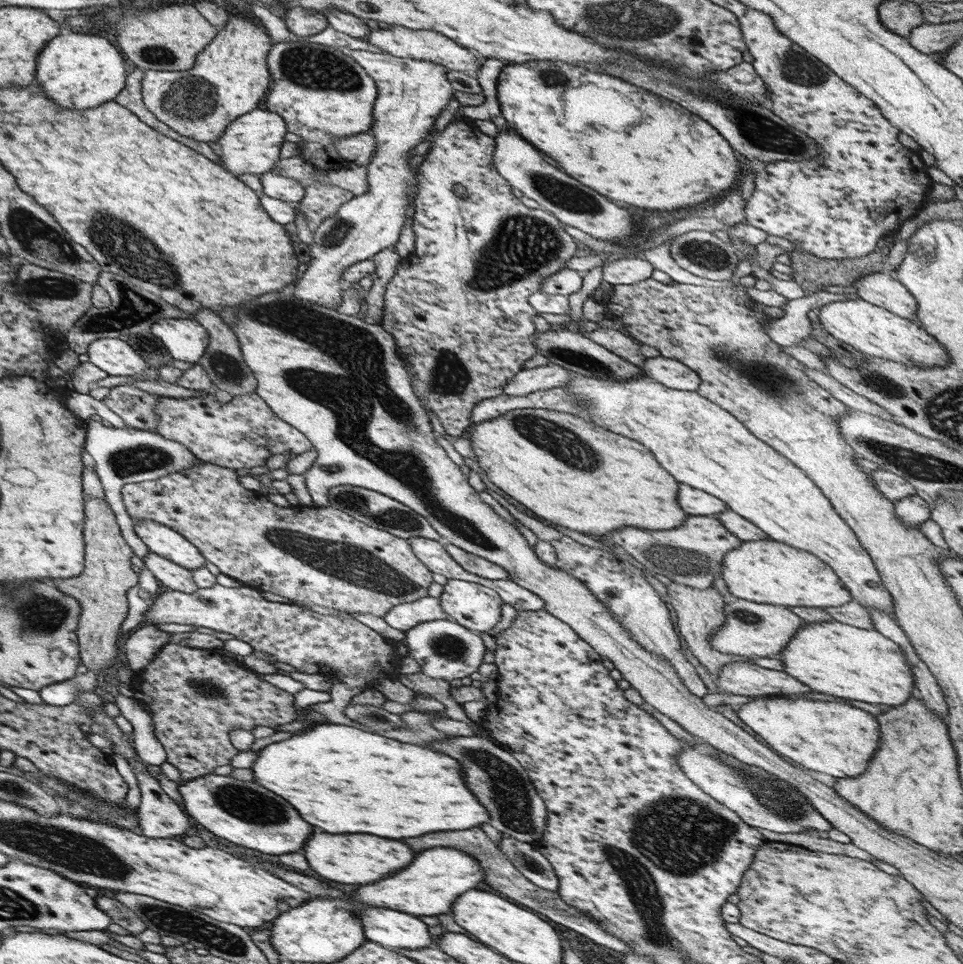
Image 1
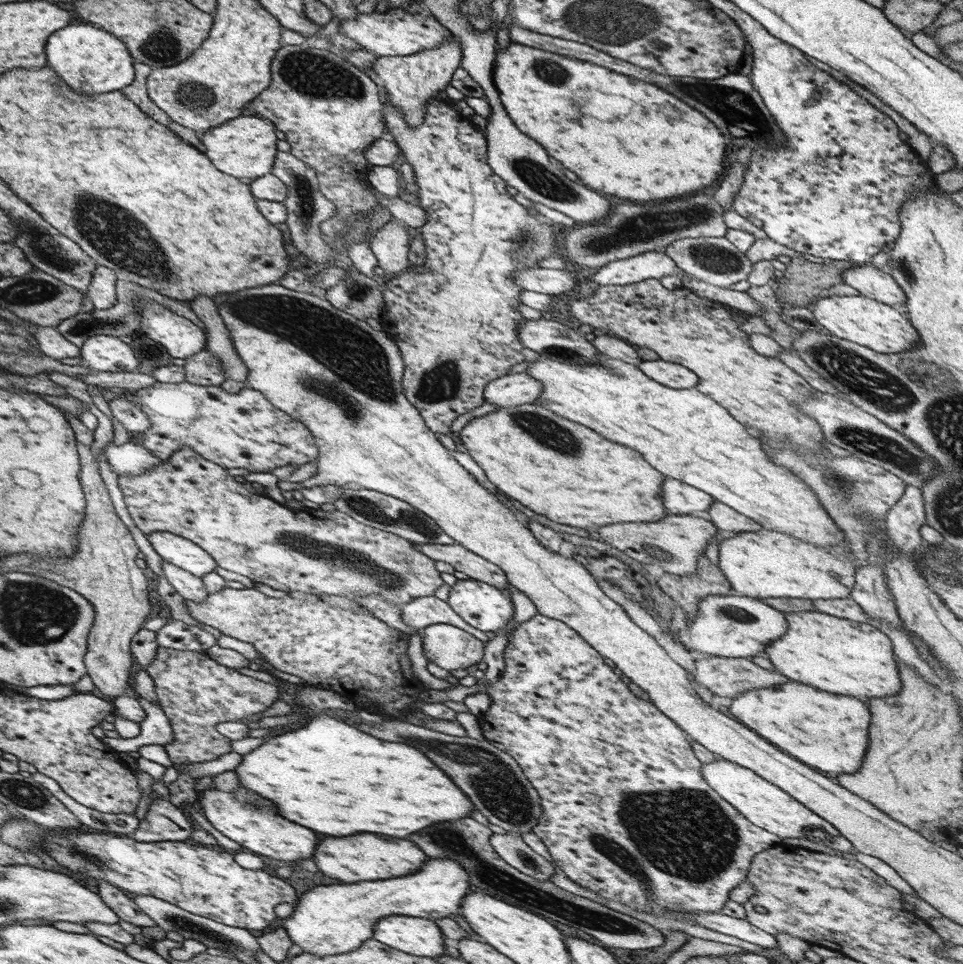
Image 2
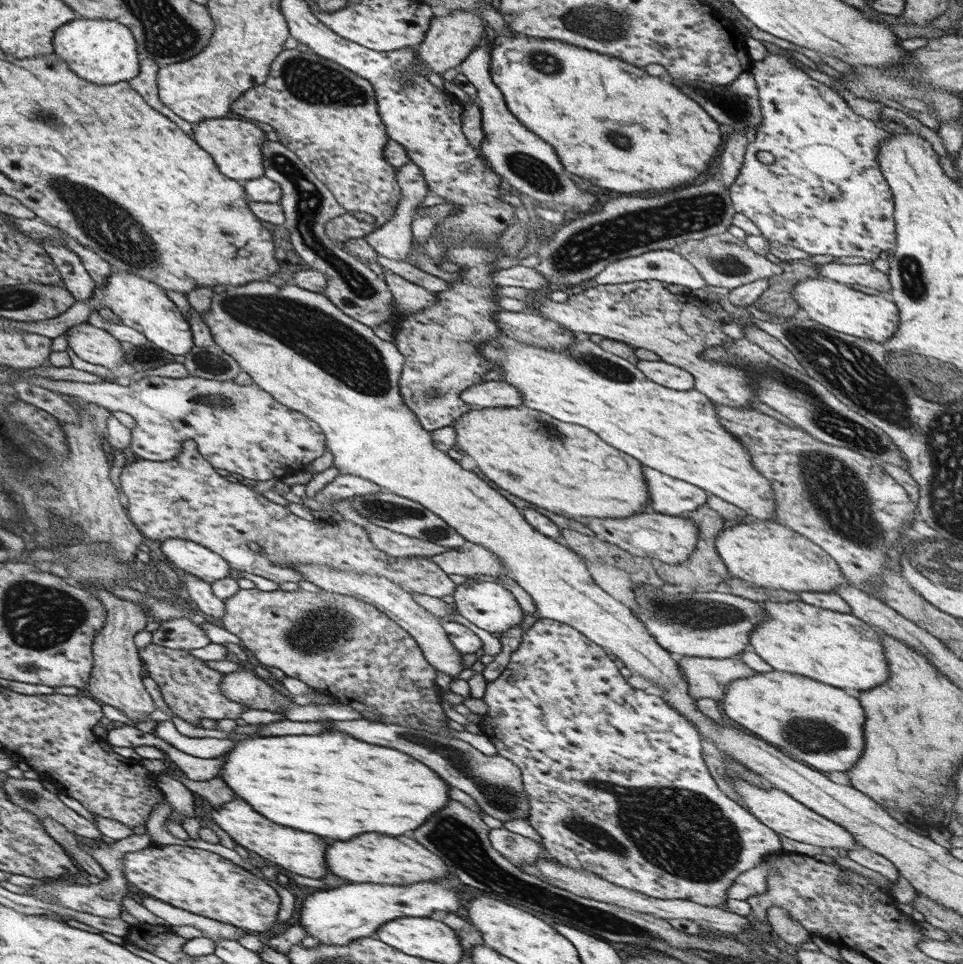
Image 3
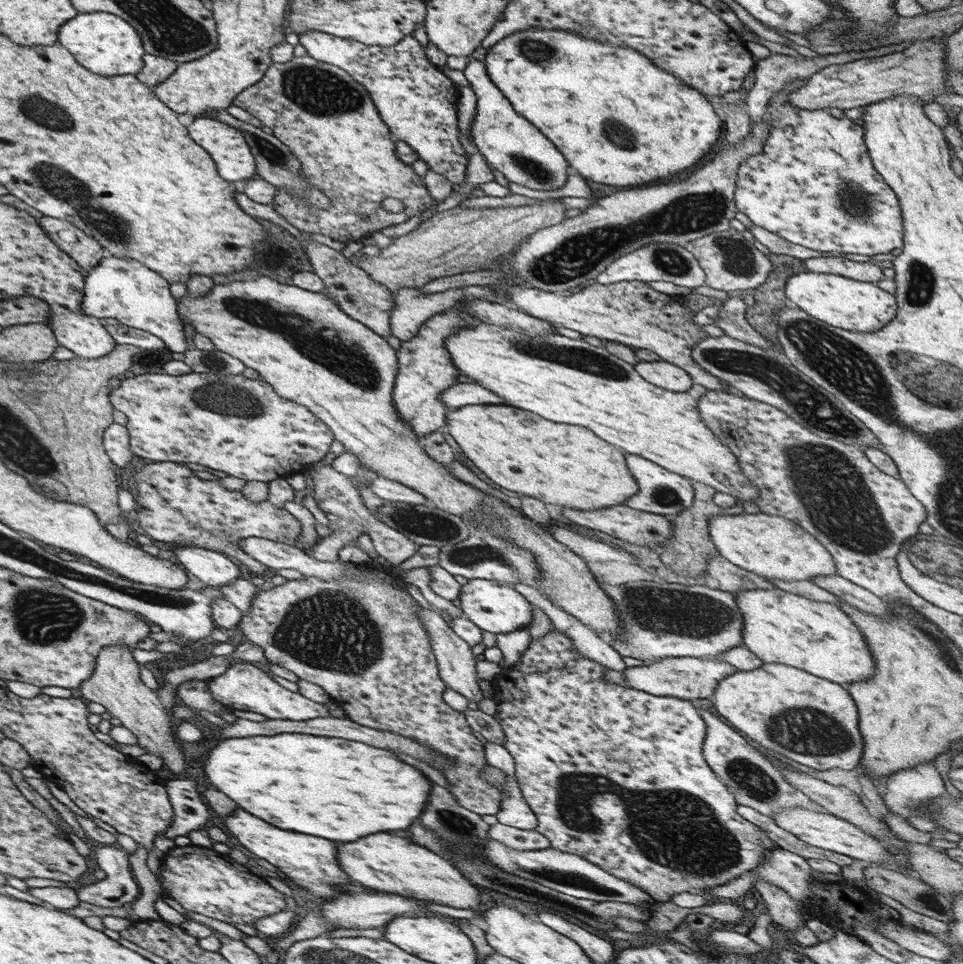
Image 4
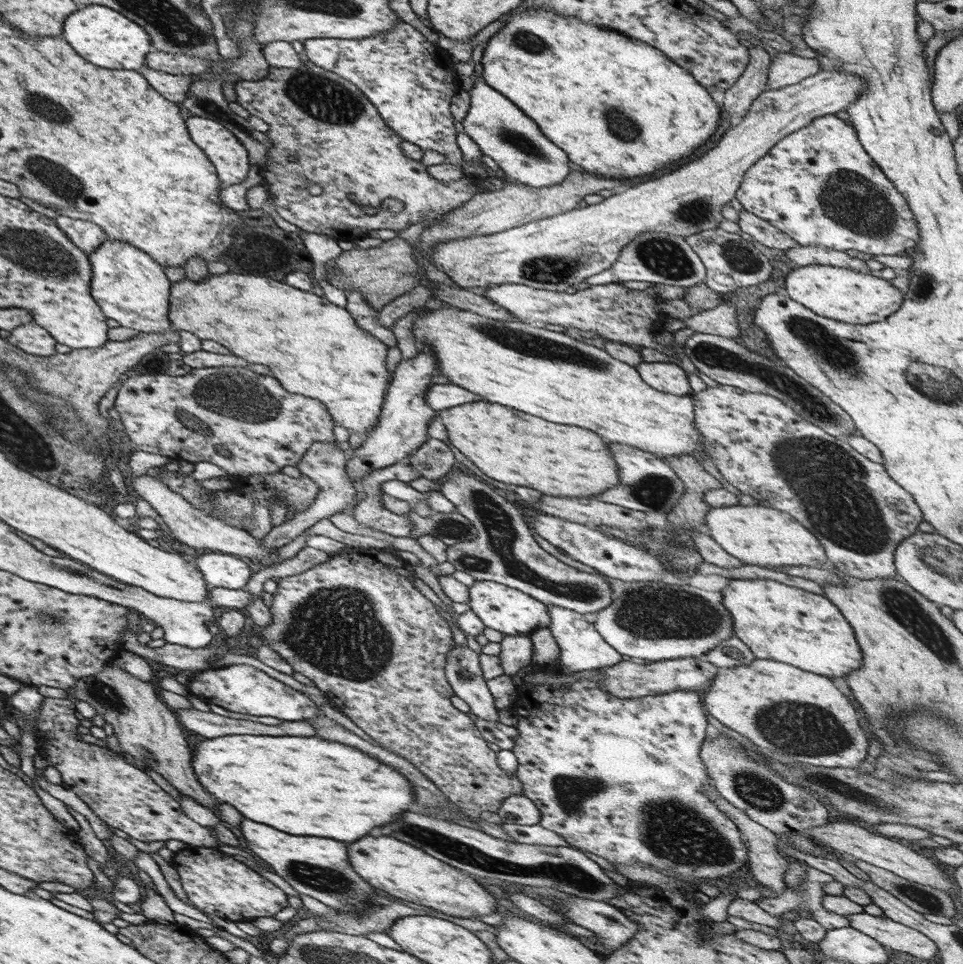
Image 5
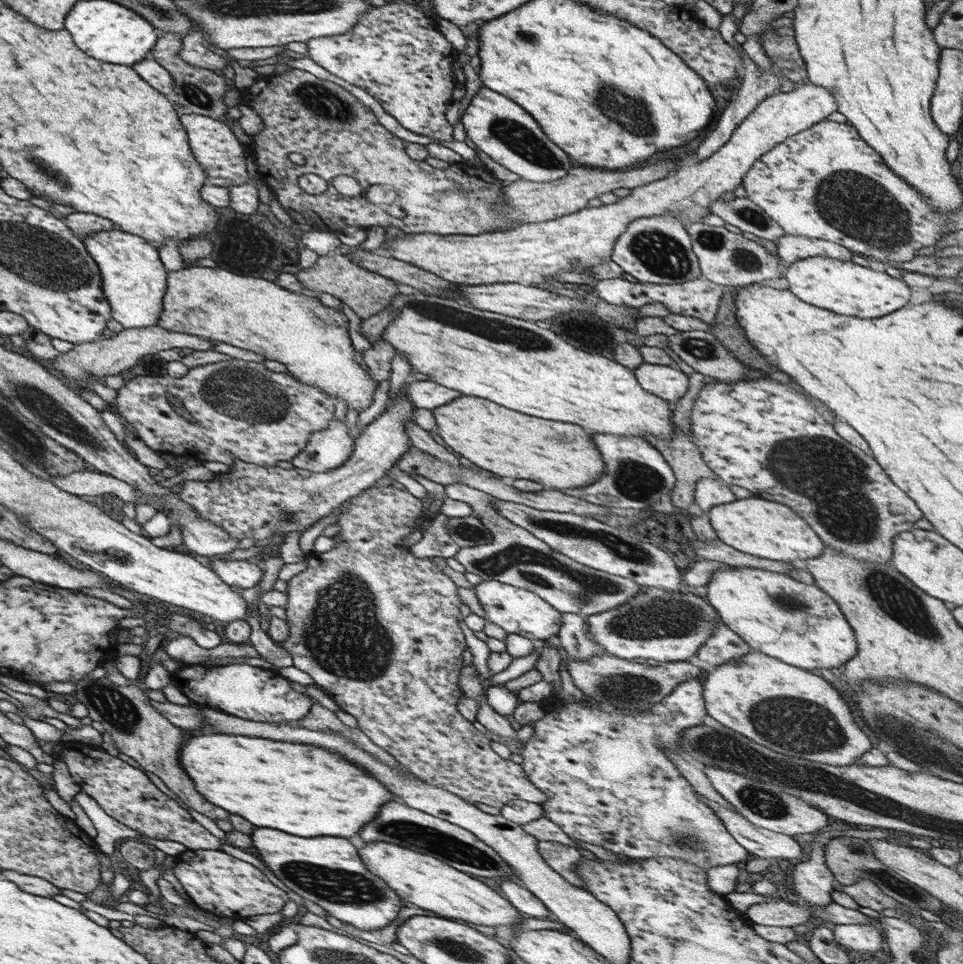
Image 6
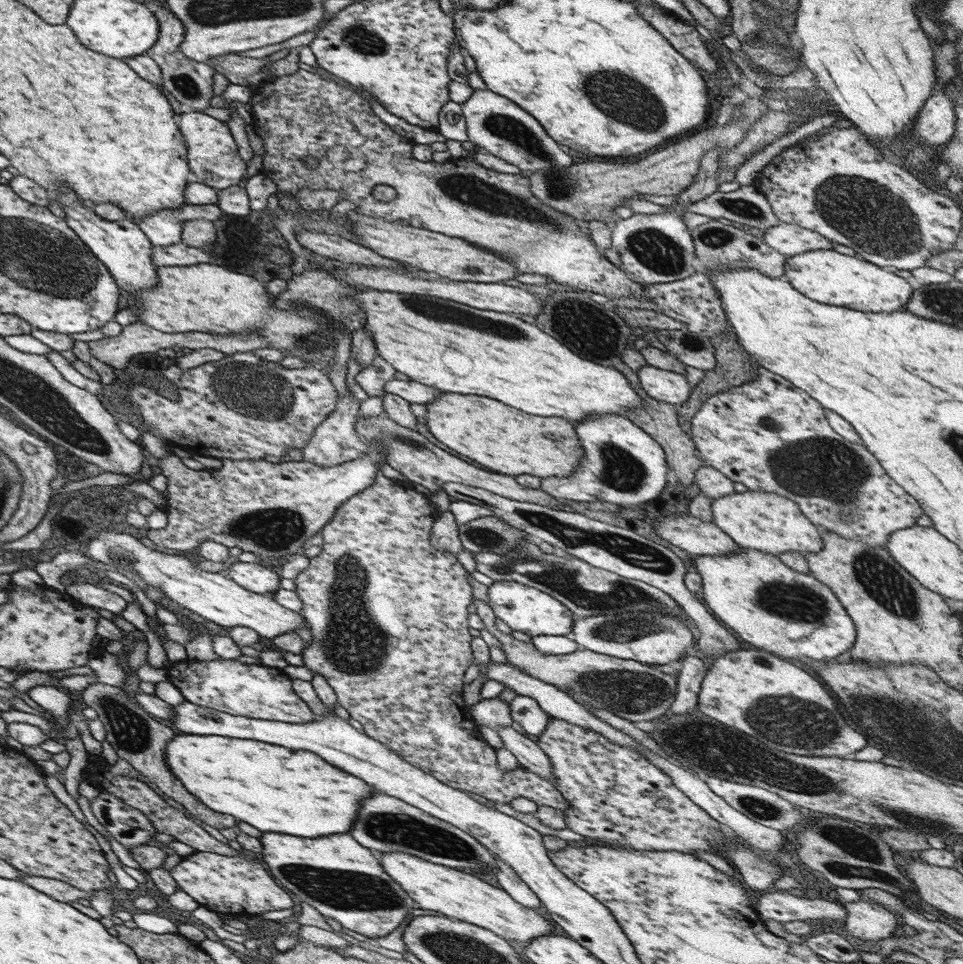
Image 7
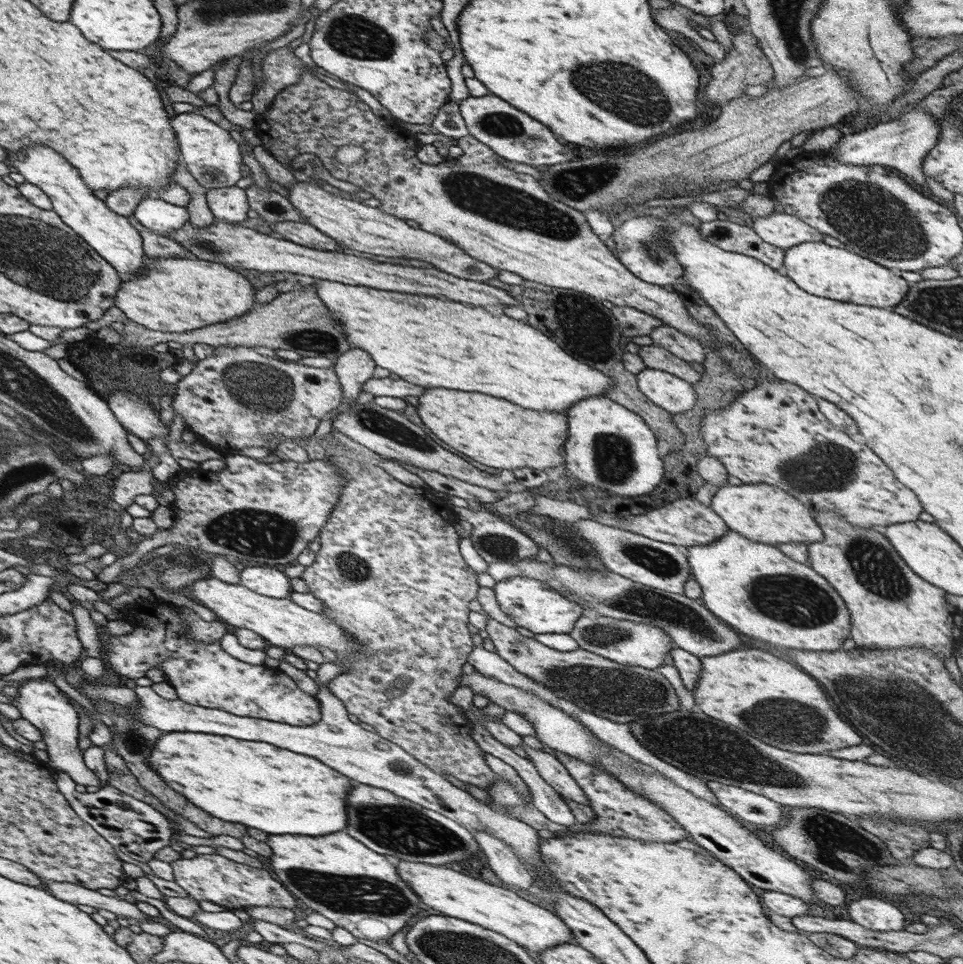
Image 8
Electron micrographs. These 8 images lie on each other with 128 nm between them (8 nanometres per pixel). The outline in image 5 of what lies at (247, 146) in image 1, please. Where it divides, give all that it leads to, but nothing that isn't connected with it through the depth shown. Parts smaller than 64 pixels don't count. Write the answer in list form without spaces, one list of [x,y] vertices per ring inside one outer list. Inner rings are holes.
[[[191,116],[184,121],[190,139],[214,166],[222,186],[240,183],[249,170],[247,151],[238,138],[215,120]]]

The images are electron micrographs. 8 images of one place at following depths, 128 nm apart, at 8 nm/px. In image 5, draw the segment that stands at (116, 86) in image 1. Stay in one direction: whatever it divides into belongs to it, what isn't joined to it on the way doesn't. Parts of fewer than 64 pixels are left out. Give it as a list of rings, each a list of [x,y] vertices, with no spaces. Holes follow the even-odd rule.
[[[95,4],[78,7],[62,24],[62,37],[87,62],[109,70],[135,70],[144,66],[146,54],[152,49],[148,34],[116,10]]]

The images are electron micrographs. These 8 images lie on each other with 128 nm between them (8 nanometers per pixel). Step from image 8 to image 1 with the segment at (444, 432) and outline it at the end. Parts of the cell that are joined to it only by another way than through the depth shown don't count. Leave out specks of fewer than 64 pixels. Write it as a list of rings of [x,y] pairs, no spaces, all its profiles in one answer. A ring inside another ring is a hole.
[[[514,408],[508,410],[495,418],[471,425],[468,439],[471,441],[475,461],[479,468],[485,472],[485,476],[497,488],[514,498],[519,504],[531,510],[537,517],[548,520],[553,524],[569,528],[572,532],[583,532],[583,534],[597,534],[597,536],[605,536],[611,530],[623,528],[623,526],[631,526],[631,528],[641,528],[641,530],[669,530],[669,528],[677,528],[683,524],[685,520],[685,512],[681,512],[681,508],[677,506],[677,482],[655,462],[653,454],[641,446],[635,440],[623,438],[619,434],[613,434],[605,427],[597,426],[594,422],[583,420],[581,416],[567,414],[556,410],[543,408]]]

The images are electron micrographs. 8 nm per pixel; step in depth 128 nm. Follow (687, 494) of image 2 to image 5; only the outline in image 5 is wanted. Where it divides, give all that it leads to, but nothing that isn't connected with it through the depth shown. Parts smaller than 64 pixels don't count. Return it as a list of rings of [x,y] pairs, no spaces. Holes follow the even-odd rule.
[[[609,444],[609,454],[617,466],[619,485],[601,492],[599,496],[591,496],[601,502],[614,504],[623,508],[639,511],[651,512],[660,510],[669,514],[672,506],[681,498],[684,486],[679,477],[671,471],[671,468],[661,459],[645,450],[639,450],[632,446],[623,444]]]

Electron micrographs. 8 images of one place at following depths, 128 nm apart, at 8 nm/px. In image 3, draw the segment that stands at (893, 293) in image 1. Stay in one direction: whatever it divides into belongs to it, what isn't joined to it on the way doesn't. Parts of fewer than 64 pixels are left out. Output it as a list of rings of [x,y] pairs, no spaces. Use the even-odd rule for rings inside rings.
[[[825,263],[817,264],[819,276],[829,280],[840,282],[841,284],[860,284],[873,288],[877,292],[882,292],[881,296],[890,294],[891,285],[887,275],[872,267],[872,263],[866,264],[837,264]]]

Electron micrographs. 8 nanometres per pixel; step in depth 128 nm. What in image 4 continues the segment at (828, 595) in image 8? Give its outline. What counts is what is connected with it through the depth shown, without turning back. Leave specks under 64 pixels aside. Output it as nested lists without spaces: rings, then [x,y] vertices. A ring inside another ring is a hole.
[[[777,588],[735,592],[742,616],[742,646],[762,662],[787,664],[835,684],[868,680],[874,660],[861,631],[837,605],[807,600]]]

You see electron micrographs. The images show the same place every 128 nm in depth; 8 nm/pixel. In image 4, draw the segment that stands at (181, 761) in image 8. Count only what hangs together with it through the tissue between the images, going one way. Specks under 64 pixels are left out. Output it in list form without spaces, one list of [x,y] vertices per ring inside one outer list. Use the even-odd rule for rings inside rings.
[[[275,734],[223,740],[211,748],[203,770],[209,784],[227,794],[239,808],[261,818],[263,822],[269,822],[281,830],[311,834],[333,842],[353,842],[375,832],[405,830],[415,822],[415,818],[419,818],[431,788],[429,780],[417,768],[401,762],[393,752],[343,738],[309,734]]]

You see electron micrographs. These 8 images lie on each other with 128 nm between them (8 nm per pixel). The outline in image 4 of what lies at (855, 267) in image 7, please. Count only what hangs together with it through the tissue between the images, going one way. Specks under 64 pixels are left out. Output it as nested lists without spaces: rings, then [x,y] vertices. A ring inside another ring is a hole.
[[[801,272],[790,276],[783,288],[788,304],[831,327],[871,333],[885,327],[896,315],[896,298],[870,282],[859,282],[844,276]]]

